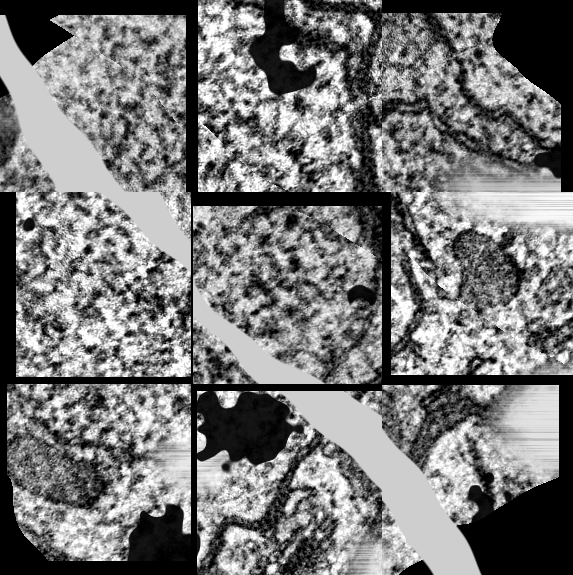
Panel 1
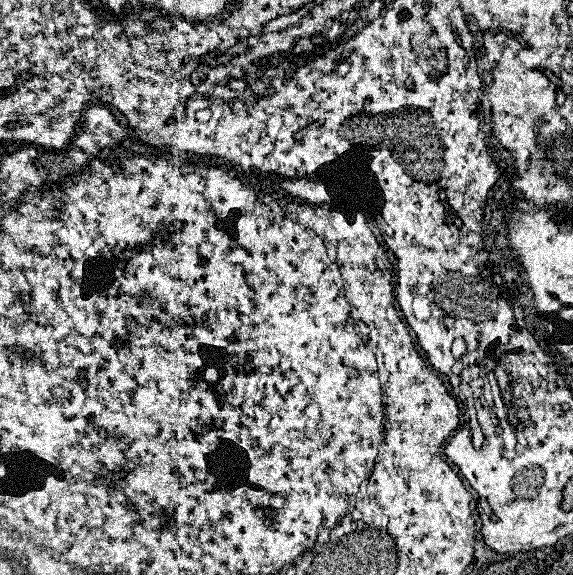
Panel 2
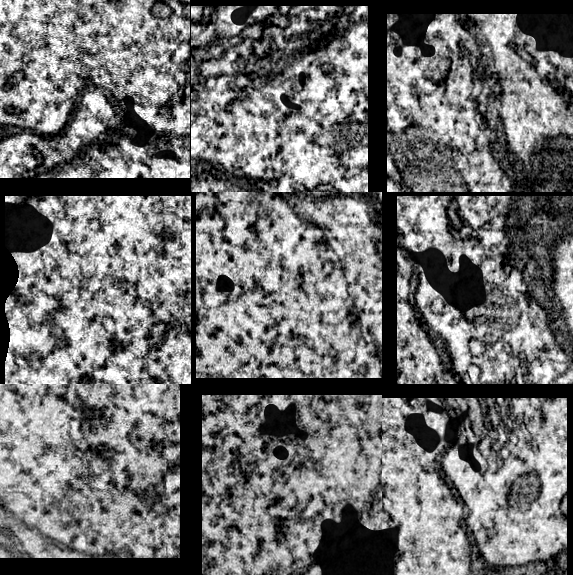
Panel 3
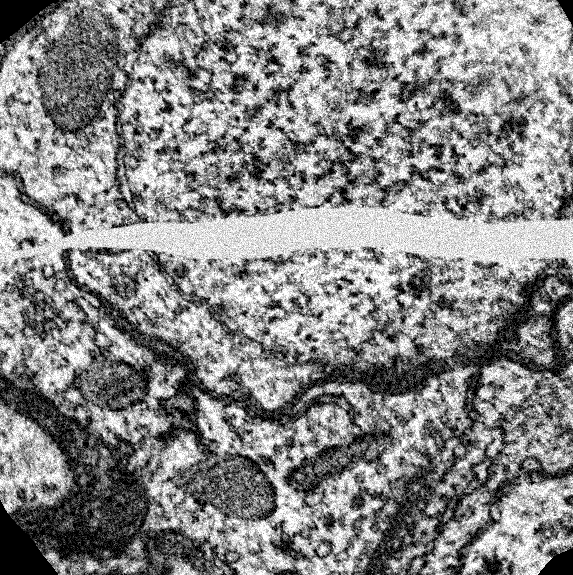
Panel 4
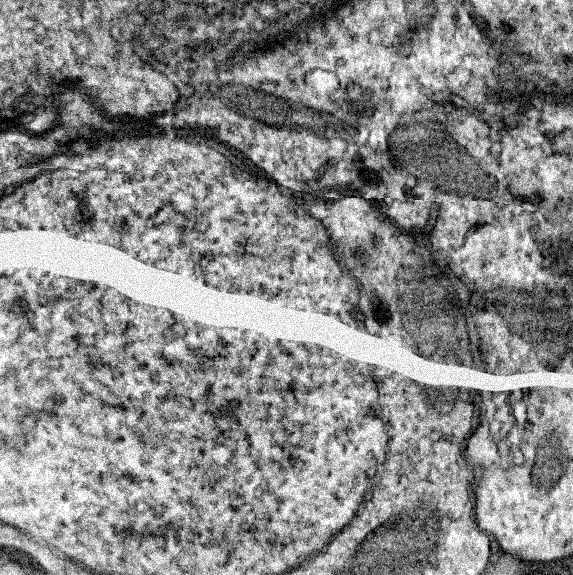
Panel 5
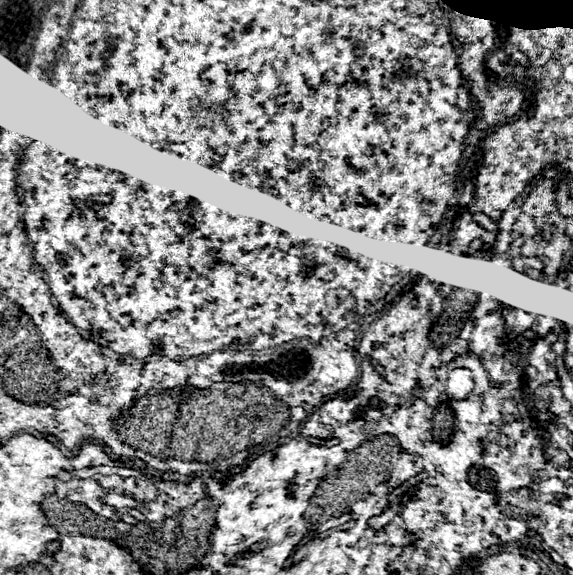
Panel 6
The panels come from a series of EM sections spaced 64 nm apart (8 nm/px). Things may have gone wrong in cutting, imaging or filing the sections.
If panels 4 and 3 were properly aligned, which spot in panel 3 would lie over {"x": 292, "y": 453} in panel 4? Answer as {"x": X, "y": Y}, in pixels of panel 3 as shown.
{"x": 346, "y": 163}

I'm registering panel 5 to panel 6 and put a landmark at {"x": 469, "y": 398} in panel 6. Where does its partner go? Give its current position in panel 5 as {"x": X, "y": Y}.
{"x": 332, "y": 71}

